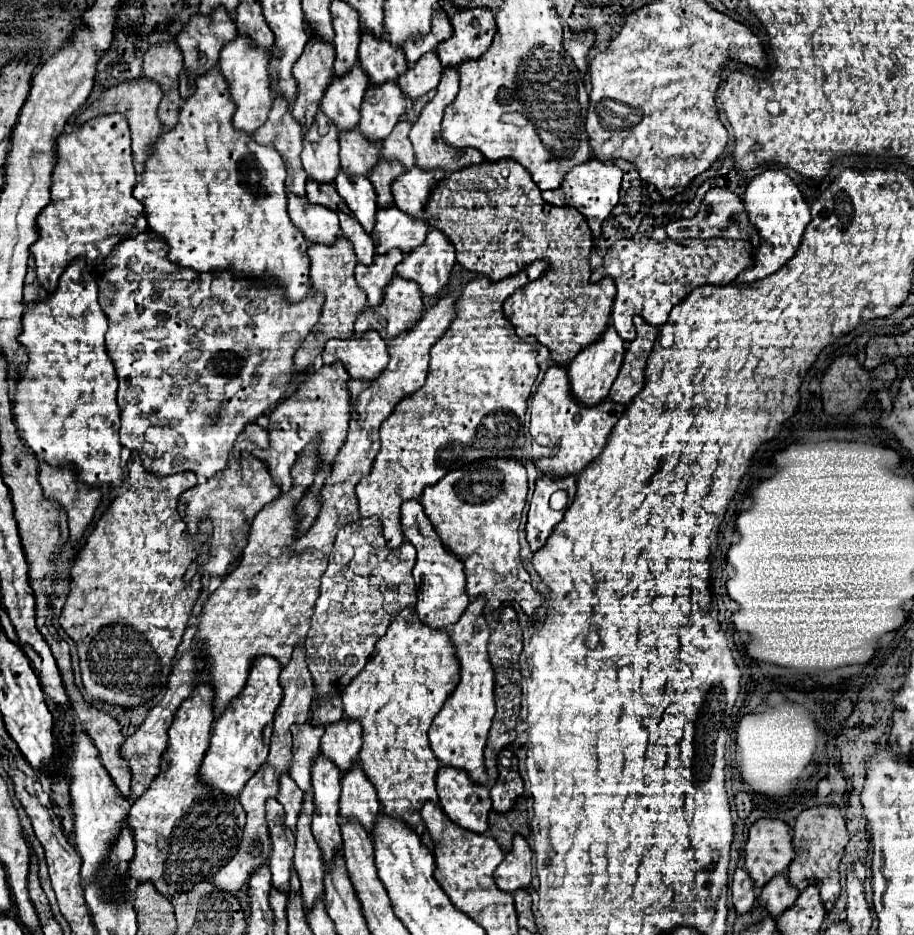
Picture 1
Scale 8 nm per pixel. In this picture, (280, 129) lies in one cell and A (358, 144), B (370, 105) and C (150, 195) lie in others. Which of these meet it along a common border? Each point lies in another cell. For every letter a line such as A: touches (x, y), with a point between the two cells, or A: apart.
A: apart
B: apart
C: touches (278, 152)

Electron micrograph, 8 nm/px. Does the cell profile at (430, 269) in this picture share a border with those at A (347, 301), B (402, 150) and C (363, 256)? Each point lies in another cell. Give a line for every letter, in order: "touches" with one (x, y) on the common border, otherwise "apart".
A: apart
B: apart
C: apart

